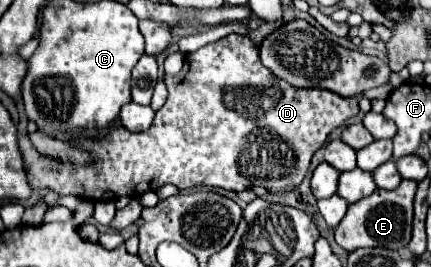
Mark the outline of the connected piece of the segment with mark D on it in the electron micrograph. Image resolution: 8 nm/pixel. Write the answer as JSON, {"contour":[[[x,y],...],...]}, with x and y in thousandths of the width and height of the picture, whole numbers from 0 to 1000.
{"contour":[[[527,131],[522,146],[503,154],[503,161],[485,161],[466,184],[457,184],[452,199],[439,199],[434,221],[429,221],[429,243],[420,258],[415,281],[378,281],[378,303],[387,318],[387,341],[392,341],[392,363],[387,363],[387,386],[364,416],[360,431],[360,453],[355,468],[332,491],[332,498],[309,498],[281,476],[281,468],[267,468],[253,483],[246,509],[206,517],[183,509],[174,517],[160,517],[158,532],[188,554],[193,566],[202,566],[211,581],[211,618],[179,618],[179,610],[146,610],[137,603],[132,588],[109,588],[109,581],[95,581],[67,528],[67,513],[44,513],[44,551],[49,551],[49,573],[53,573],[53,603],[58,603],[58,625],[63,625],[63,655],[67,655],[67,678],[81,708],[123,708],[128,723],[137,730],[174,730],[174,738],[188,738],[188,745],[206,745],[206,753],[267,753],[271,738],[323,738],[341,715],[364,715],[369,700],[387,693],[387,685],[401,685],[406,700],[415,708],[443,708],[443,700],[457,700],[457,693],[480,693],[480,700],[513,700],[513,708],[527,708],[527,715],[568,715],[568,708],[582,708],[592,693],[610,693],[624,723],[671,723],[680,715],[708,663],[712,633],[717,633],[717,610],[722,610],[722,588],[726,573],[759,528],[759,506],[782,483],[791,461],[800,461],[805,446],[824,438],[833,423],[833,363],[791,363],[773,341],[754,341],[754,333],[694,333],[694,326],[680,326],[671,311],[661,311],[657,296],[643,296],[601,221],[601,176],[578,146],[578,139],[564,139],[564,131]]]}

